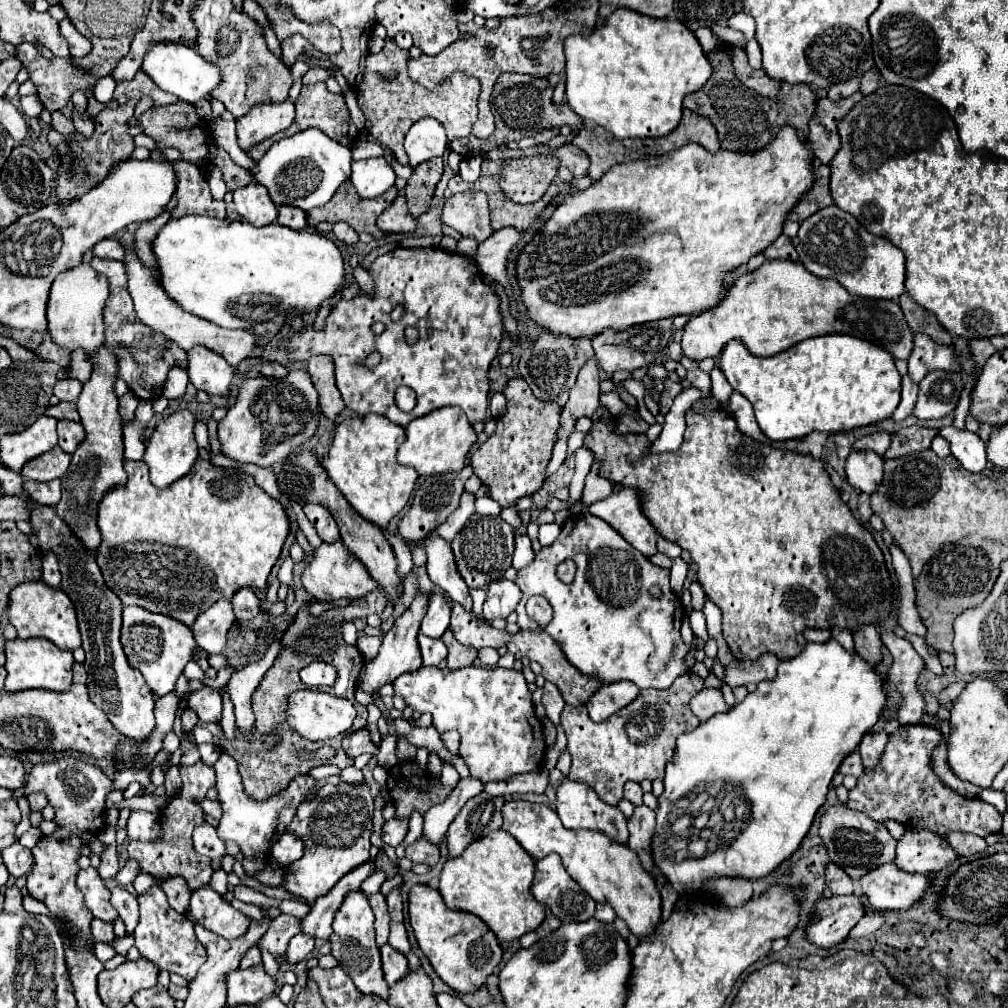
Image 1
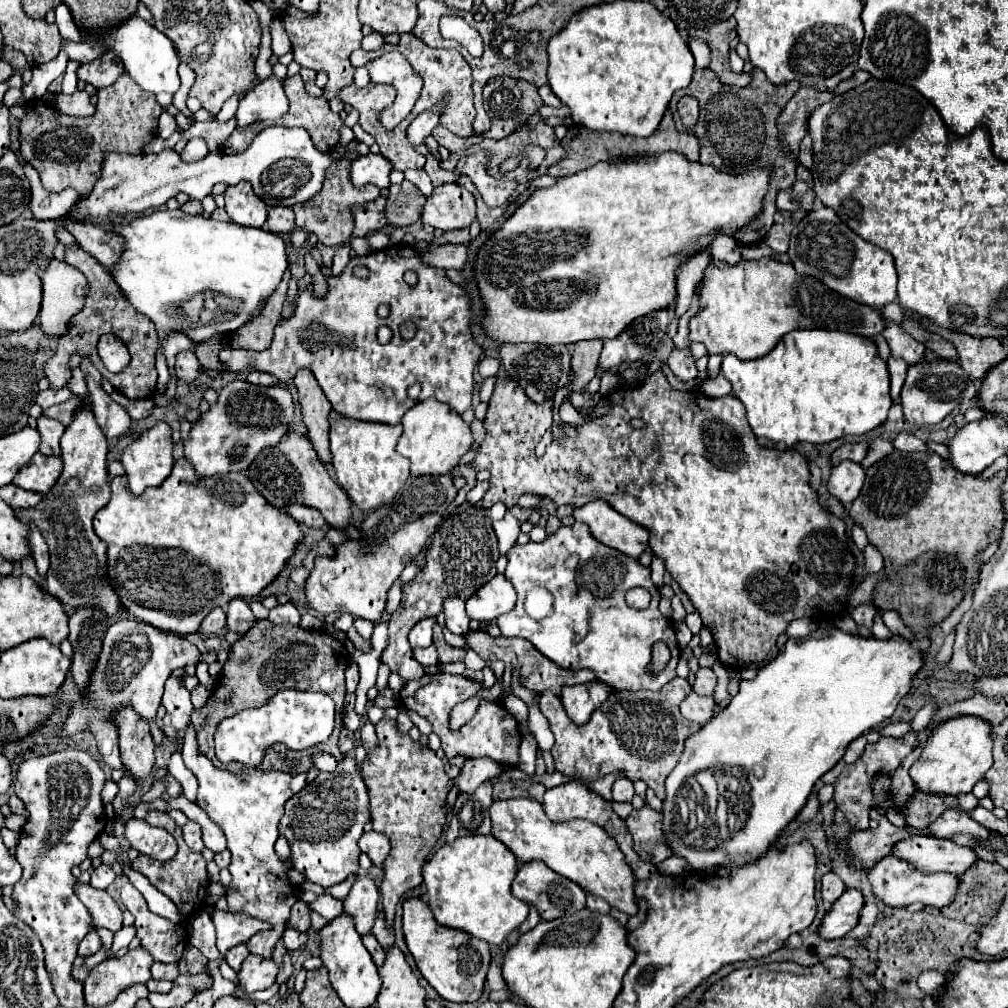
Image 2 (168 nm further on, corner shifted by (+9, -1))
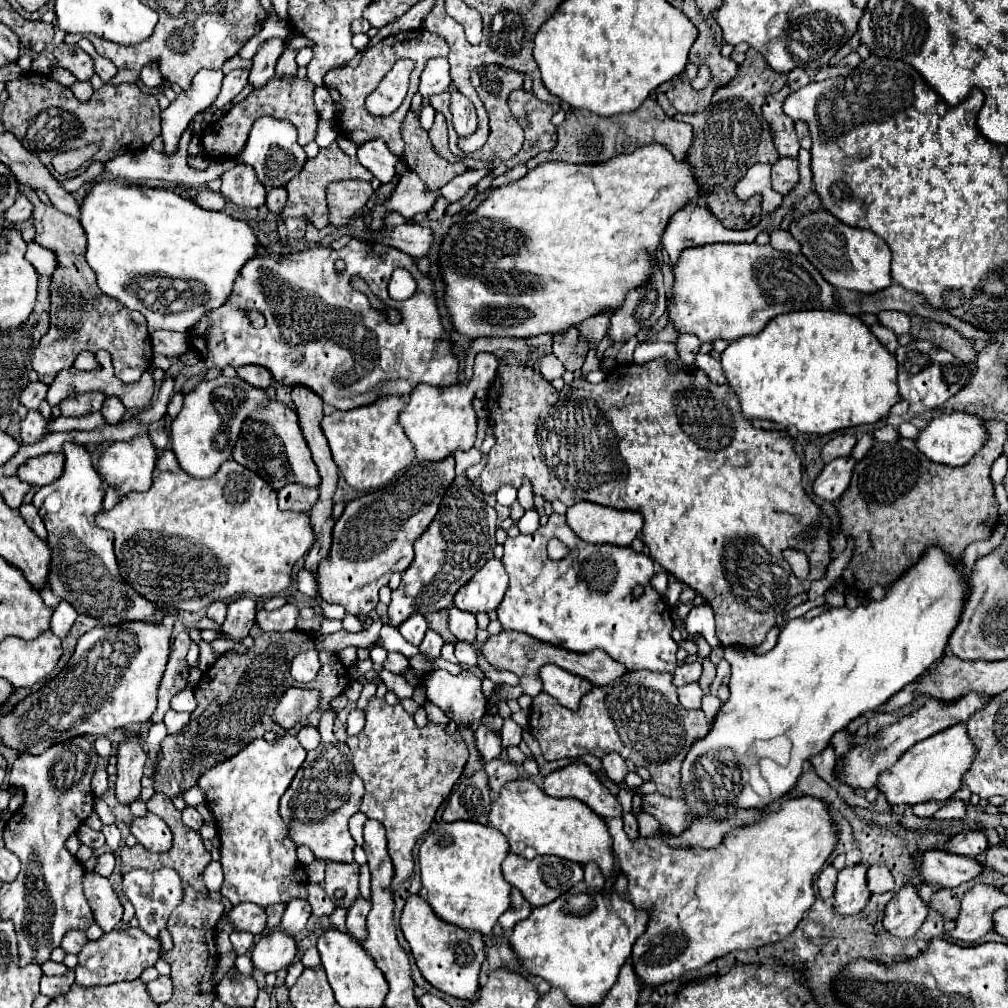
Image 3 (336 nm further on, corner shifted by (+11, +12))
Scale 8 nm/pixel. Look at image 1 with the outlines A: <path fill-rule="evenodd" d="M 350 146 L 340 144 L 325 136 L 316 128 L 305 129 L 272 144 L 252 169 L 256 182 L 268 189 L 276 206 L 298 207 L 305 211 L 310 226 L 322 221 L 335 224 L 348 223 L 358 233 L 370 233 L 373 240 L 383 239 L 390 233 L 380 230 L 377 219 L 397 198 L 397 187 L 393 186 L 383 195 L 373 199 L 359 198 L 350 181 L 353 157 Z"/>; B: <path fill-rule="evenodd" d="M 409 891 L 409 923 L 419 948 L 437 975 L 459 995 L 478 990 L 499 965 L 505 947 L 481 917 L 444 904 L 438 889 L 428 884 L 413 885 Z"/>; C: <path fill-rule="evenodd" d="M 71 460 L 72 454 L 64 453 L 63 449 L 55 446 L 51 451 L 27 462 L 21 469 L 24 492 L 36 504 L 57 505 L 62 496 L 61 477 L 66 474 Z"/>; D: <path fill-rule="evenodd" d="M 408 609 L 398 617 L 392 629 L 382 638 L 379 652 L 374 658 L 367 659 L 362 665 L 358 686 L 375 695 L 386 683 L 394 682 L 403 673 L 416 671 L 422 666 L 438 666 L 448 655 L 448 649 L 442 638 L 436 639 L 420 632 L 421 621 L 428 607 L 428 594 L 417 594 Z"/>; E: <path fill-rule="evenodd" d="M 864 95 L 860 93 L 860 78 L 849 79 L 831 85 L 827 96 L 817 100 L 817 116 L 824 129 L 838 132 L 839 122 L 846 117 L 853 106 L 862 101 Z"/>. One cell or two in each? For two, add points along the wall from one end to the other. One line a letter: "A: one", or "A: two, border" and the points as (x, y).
A: two, border (349, 180), (345, 180), (325, 204), (313, 207), (306, 214)
B: one
C: two, border (60, 478), (48, 481), (29, 478), (24, 480)
D: two, border (420, 632), (416, 638), (422, 665)
E: two, border (859, 92), (834, 100), (826, 97)

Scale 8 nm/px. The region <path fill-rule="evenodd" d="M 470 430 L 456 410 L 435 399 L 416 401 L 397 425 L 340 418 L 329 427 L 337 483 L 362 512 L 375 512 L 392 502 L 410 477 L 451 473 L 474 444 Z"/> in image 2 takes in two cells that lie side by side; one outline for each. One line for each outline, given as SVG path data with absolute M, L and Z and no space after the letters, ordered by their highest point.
M435 399L416 401L415 406L404 413L401 426L403 430L395 450L410 460L413 477L451 473L474 444L470 426L464 422L461 415Z
M340 418L330 425L331 464L339 486L349 500L362 512L372 513L392 502L398 491L412 477L408 458L398 454L396 444L402 434L401 423L383 425L380 422Z

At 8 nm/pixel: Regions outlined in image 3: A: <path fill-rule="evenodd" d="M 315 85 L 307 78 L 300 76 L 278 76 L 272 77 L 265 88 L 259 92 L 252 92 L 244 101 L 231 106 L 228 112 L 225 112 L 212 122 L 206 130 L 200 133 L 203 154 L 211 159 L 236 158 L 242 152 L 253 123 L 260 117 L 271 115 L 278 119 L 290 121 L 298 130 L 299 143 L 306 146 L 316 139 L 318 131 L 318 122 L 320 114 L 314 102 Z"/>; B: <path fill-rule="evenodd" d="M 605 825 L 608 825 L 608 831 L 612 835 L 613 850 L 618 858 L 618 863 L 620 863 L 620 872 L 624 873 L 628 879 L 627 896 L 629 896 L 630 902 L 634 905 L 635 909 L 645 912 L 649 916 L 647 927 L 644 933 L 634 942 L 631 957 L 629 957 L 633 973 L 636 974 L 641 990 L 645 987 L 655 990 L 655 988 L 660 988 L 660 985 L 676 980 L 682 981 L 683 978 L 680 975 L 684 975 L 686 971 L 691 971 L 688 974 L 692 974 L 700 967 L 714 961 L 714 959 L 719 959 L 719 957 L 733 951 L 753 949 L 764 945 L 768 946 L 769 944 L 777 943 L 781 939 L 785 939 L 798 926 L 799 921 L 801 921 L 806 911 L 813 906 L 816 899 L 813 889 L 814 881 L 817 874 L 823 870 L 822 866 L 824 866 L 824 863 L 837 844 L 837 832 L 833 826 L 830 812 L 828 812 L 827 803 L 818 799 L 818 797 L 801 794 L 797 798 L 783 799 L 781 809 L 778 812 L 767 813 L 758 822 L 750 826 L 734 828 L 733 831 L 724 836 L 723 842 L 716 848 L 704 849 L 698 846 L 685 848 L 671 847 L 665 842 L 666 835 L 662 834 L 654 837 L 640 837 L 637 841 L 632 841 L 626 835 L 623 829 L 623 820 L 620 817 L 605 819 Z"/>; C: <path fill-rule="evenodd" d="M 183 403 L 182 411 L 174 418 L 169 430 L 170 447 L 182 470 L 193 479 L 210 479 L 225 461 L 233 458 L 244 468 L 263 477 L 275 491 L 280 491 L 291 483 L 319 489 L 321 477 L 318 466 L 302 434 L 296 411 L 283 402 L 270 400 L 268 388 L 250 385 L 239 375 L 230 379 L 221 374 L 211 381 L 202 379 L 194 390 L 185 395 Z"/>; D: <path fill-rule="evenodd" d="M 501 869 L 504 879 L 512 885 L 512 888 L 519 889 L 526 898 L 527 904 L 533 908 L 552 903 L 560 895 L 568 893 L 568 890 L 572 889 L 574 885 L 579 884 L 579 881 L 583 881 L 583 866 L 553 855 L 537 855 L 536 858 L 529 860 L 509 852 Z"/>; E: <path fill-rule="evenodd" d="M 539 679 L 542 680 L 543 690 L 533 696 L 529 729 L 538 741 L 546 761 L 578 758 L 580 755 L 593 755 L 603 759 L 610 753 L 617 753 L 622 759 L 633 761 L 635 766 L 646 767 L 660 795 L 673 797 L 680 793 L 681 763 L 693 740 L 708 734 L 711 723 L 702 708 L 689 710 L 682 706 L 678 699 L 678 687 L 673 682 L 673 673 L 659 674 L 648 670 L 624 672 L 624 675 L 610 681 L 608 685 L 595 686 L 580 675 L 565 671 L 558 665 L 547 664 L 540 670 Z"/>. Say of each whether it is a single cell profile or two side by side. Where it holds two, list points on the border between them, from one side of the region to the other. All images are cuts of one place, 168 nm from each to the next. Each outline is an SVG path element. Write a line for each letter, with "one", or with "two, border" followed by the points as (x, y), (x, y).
A: one
B: one
C: two, border (271, 400), (258, 407), (243, 422), (239, 437), (232, 448), (233, 457)
D: one
E: two, border (595, 686), (579, 701), (579, 705), (575, 710), (567, 708), (551, 694), (542, 690)

